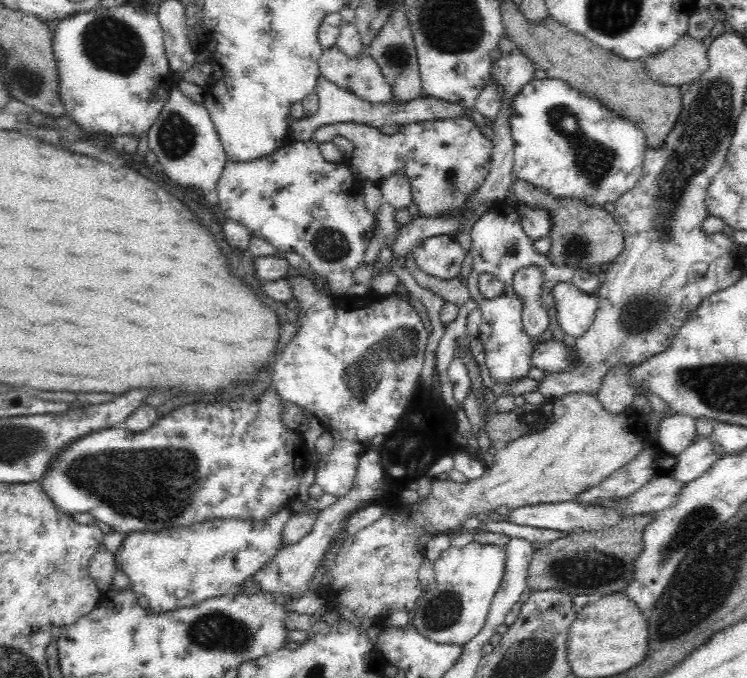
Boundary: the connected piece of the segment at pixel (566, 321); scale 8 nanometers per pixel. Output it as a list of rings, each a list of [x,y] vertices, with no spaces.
[[[558,283],[553,288],[559,326],[568,339],[585,335],[598,310],[598,297],[583,293],[572,283]]]

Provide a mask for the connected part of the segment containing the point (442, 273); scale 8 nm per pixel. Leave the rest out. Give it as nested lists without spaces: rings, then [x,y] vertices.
[[[452,234],[428,236],[412,253],[420,270],[436,278],[450,280],[458,277],[466,252]]]

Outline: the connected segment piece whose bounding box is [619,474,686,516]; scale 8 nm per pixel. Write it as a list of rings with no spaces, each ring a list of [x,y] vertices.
[[[661,474],[647,482],[646,486],[642,486],[632,496],[626,497],[625,501],[619,504],[619,510],[629,516],[663,511],[678,500],[684,488],[686,488],[686,482],[679,482]]]

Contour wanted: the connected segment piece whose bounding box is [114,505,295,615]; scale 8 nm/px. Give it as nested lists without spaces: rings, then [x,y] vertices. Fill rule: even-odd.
[[[289,505],[280,508],[270,518],[259,521],[216,519],[160,532],[131,532],[125,535],[120,550],[115,554],[115,564],[126,573],[129,588],[144,611],[157,615],[194,606],[202,600],[244,590],[240,584],[282,550],[282,528],[294,514]]]

